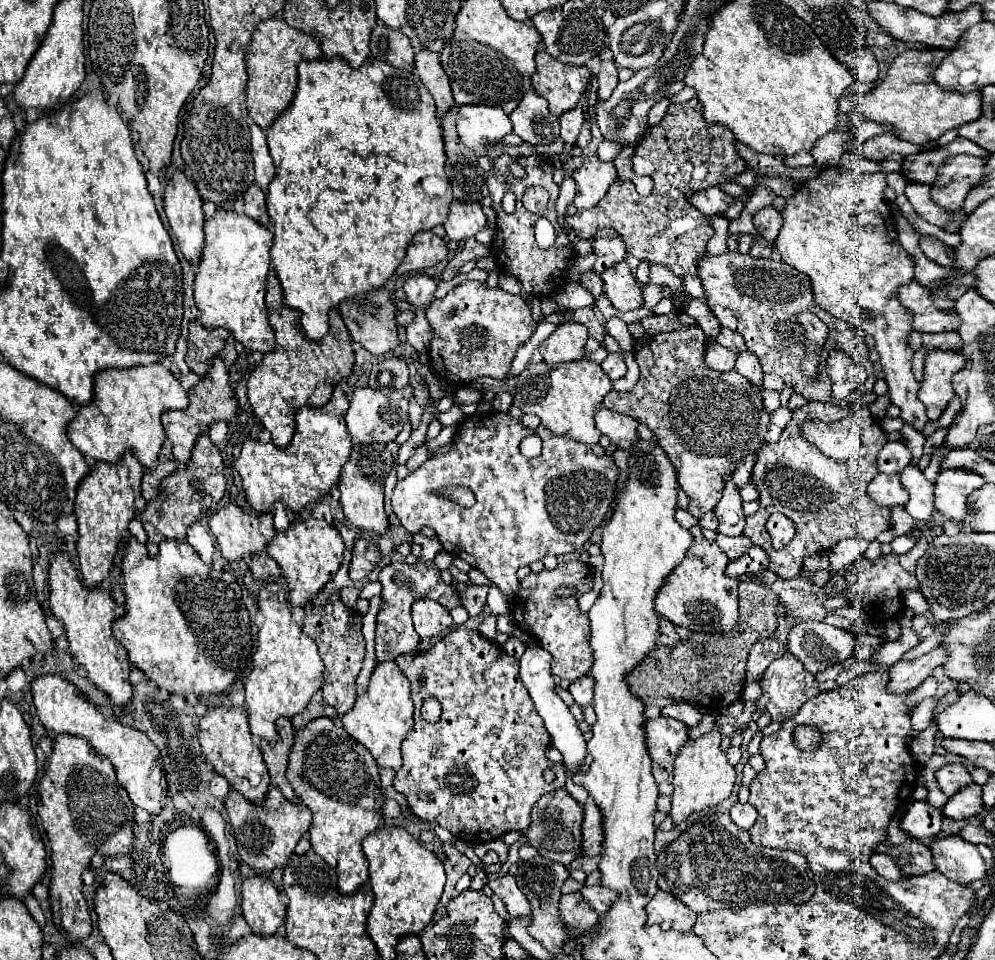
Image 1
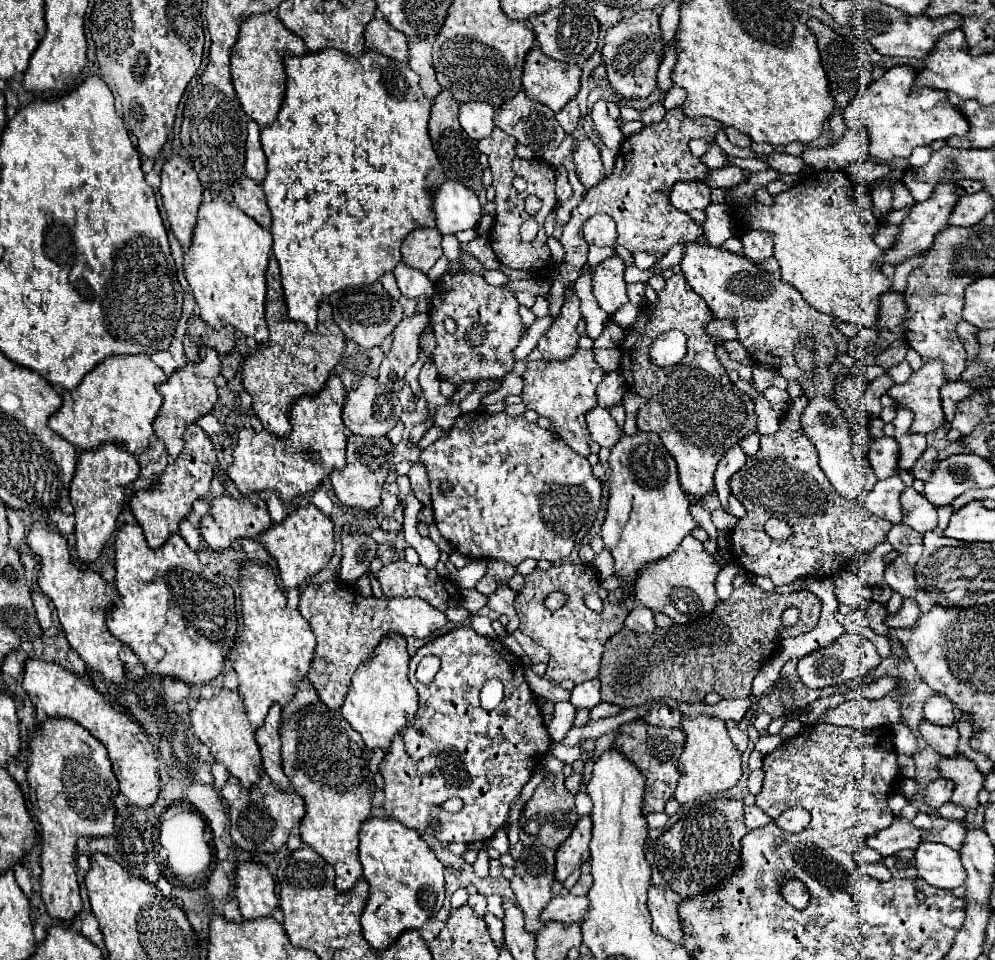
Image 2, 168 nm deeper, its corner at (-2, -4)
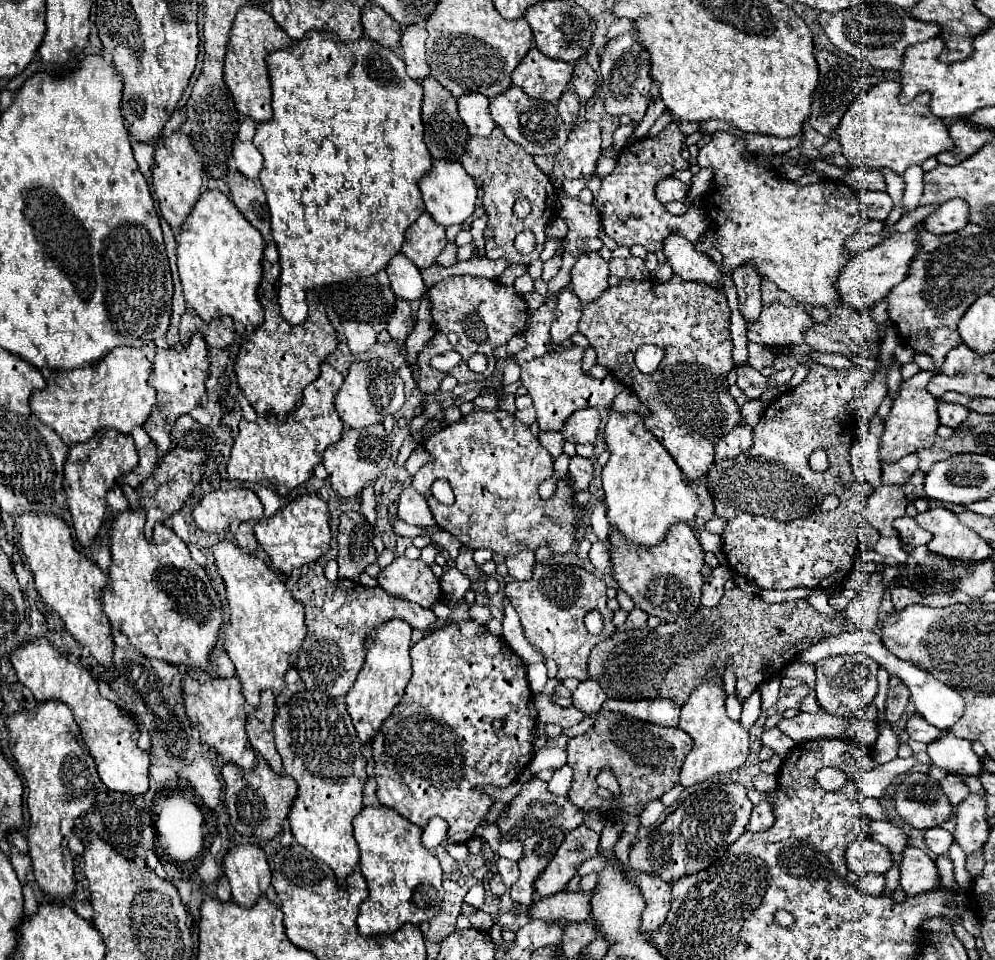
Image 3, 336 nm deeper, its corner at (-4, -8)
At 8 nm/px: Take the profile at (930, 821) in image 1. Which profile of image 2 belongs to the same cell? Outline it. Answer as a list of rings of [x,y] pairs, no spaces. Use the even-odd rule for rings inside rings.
[[[894,819],[894,823],[884,829],[876,831],[870,837],[864,839],[864,845],[876,849],[882,857],[888,857],[892,853],[898,853],[902,849],[916,849],[922,841],[926,841],[930,831],[914,827],[908,819]]]

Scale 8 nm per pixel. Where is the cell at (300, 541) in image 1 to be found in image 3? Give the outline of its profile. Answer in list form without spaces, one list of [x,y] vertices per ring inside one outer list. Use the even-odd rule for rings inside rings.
[[[316,493],[302,495],[296,501],[286,503],[272,517],[264,517],[254,525],[254,535],[270,559],[270,567],[284,575],[296,573],[300,567],[314,563],[330,549],[330,511],[328,503],[322,501]]]

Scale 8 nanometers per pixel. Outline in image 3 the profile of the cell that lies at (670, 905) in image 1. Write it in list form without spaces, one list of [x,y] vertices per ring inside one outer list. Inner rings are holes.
[[[638,873],[634,883],[640,887],[640,893],[646,901],[638,931],[654,933],[662,925],[662,919],[666,919],[666,913],[670,911],[670,885],[652,873]]]

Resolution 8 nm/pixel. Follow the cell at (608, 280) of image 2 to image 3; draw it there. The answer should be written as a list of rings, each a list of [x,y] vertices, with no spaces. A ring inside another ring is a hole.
[[[584,253],[570,269],[570,277],[574,281],[574,293],[578,299],[582,303],[590,303],[608,287],[608,263],[598,253]]]

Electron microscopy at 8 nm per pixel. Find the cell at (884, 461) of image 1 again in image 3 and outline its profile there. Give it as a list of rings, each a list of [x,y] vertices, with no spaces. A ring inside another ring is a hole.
[[[864,433],[850,449],[850,465],[856,481],[862,481],[870,487],[882,485],[882,465],[878,457],[878,437]]]

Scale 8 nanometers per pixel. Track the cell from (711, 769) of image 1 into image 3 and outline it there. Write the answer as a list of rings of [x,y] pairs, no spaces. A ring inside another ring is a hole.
[[[710,669],[708,677],[692,689],[688,701],[682,705],[680,711],[680,727],[694,739],[694,747],[688,753],[682,769],[680,769],[680,783],[690,787],[694,783],[706,781],[712,775],[728,773],[740,767],[748,757],[748,731],[740,725],[740,721],[732,721],[726,715],[726,691],[718,669]]]

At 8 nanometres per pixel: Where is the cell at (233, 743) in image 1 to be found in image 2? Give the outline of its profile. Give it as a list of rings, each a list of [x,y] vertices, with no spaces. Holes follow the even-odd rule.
[[[222,689],[210,699],[198,699],[196,709],[190,713],[190,723],[194,727],[194,735],[208,745],[212,757],[226,765],[228,773],[236,779],[240,779],[244,789],[250,789],[254,783],[260,781],[260,771],[262,771],[262,757],[258,743],[254,739],[254,731],[248,725],[244,703],[236,691]]]

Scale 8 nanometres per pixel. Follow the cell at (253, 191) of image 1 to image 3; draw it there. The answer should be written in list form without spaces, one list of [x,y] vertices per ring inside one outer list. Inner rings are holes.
[[[228,171],[228,187],[232,193],[234,205],[240,209],[240,213],[250,221],[252,227],[256,227],[264,241],[272,241],[270,233],[270,211],[266,205],[266,195],[258,179],[248,179],[238,171]]]

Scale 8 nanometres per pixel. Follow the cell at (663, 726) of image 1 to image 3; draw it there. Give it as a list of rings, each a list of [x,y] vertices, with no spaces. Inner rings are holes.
[[[598,713],[594,727],[574,739],[568,739],[568,765],[574,771],[568,799],[586,811],[608,815],[618,809],[638,817],[648,801],[660,799],[664,791],[678,783],[680,767],[690,749],[692,739],[680,727],[658,727],[622,713]],[[604,767],[608,767],[620,783],[620,793],[612,799],[602,799],[596,793],[596,777]]]

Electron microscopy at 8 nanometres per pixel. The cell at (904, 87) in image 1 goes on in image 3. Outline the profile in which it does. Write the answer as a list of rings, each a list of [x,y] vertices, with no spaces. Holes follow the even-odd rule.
[[[882,81],[862,93],[844,113],[836,127],[836,139],[840,141],[842,155],[852,167],[888,167],[902,175],[910,165],[922,165],[928,157],[950,149],[948,127],[930,113],[930,93],[920,93],[908,105],[900,105],[898,95],[900,85],[896,81]]]

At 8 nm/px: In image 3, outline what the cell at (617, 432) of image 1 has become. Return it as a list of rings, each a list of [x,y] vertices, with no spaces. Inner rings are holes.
[[[582,409],[566,419],[566,425],[560,433],[566,441],[572,443],[594,443],[598,437],[598,425],[600,413],[596,409]]]

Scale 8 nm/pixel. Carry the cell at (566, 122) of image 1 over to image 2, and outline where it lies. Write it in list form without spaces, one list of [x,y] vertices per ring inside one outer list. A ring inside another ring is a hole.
[[[572,99],[560,113],[556,113],[556,119],[558,119],[558,123],[564,127],[566,133],[572,133],[572,131],[578,127],[580,119],[582,119],[576,99]]]

